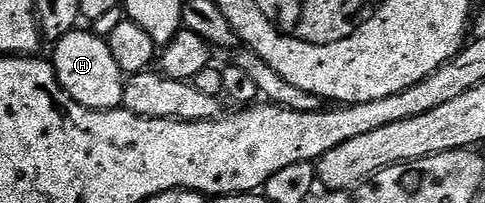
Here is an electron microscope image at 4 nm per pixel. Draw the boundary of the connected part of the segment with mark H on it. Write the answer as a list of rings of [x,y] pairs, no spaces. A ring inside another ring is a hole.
[[[76,27],[72,33],[54,42],[53,49],[55,49],[53,64],[57,79],[63,90],[77,103],[81,103],[81,107],[118,109],[122,106],[125,75],[113,60],[113,51],[109,51],[104,38],[93,31],[87,30],[86,33],[83,27]]]

